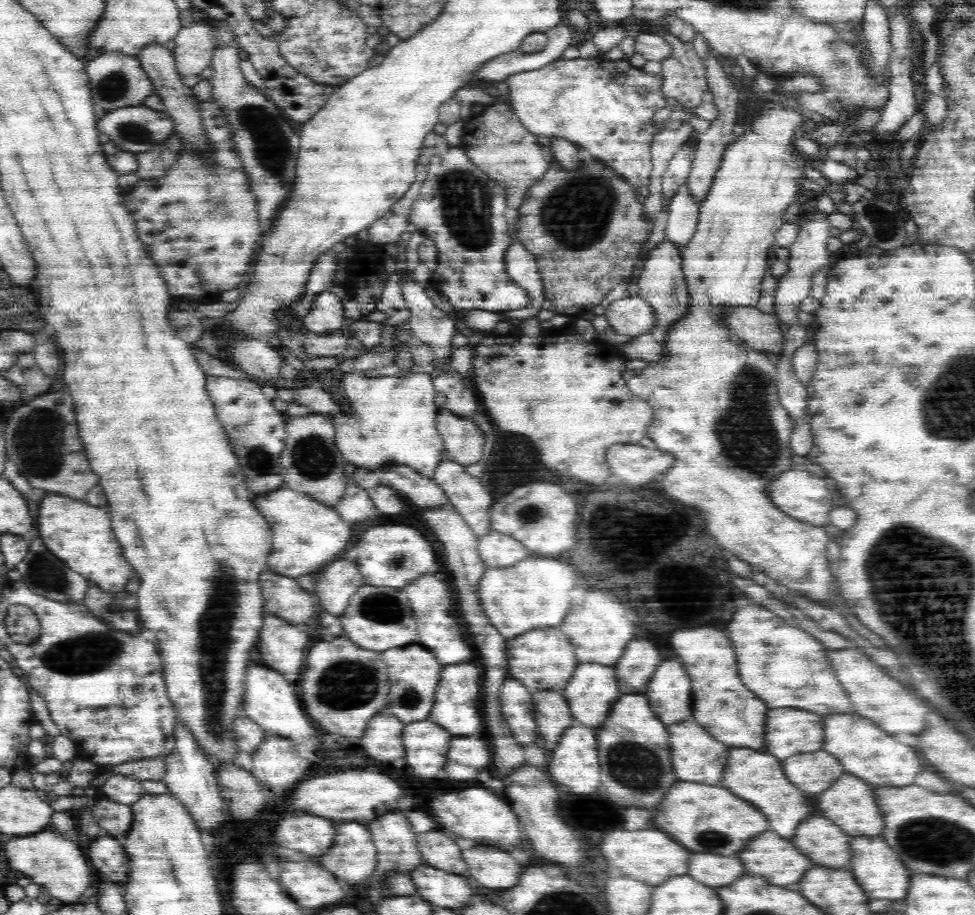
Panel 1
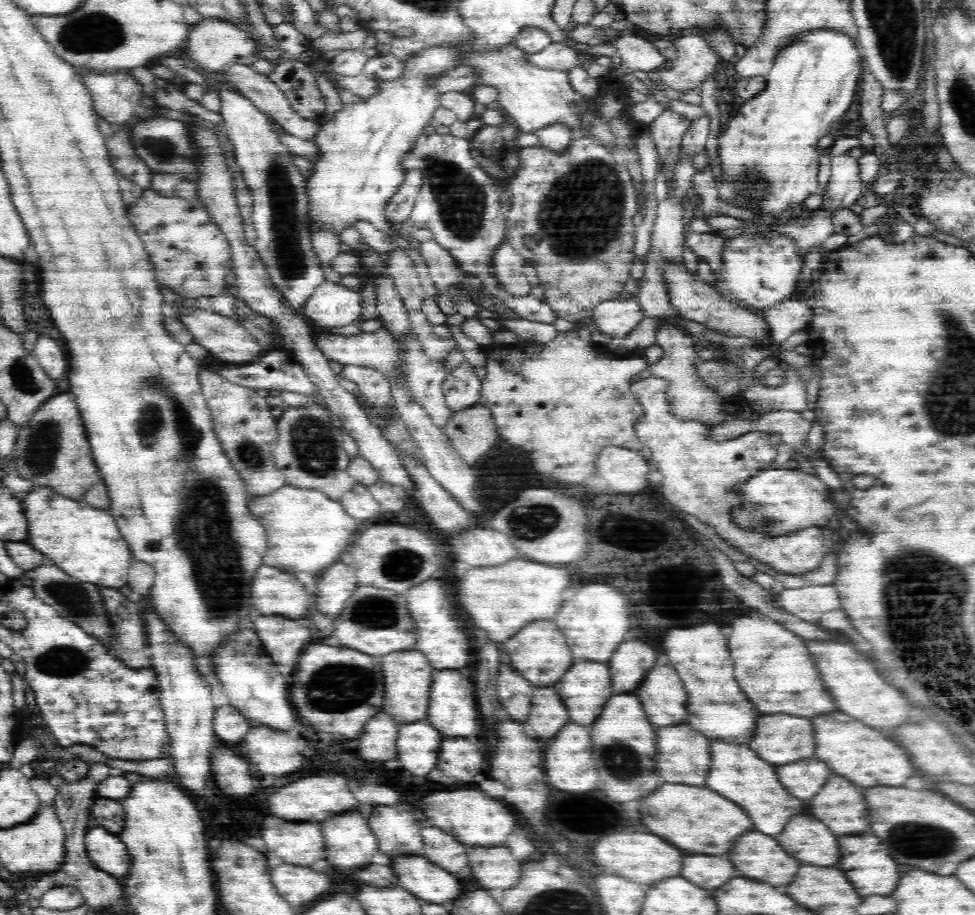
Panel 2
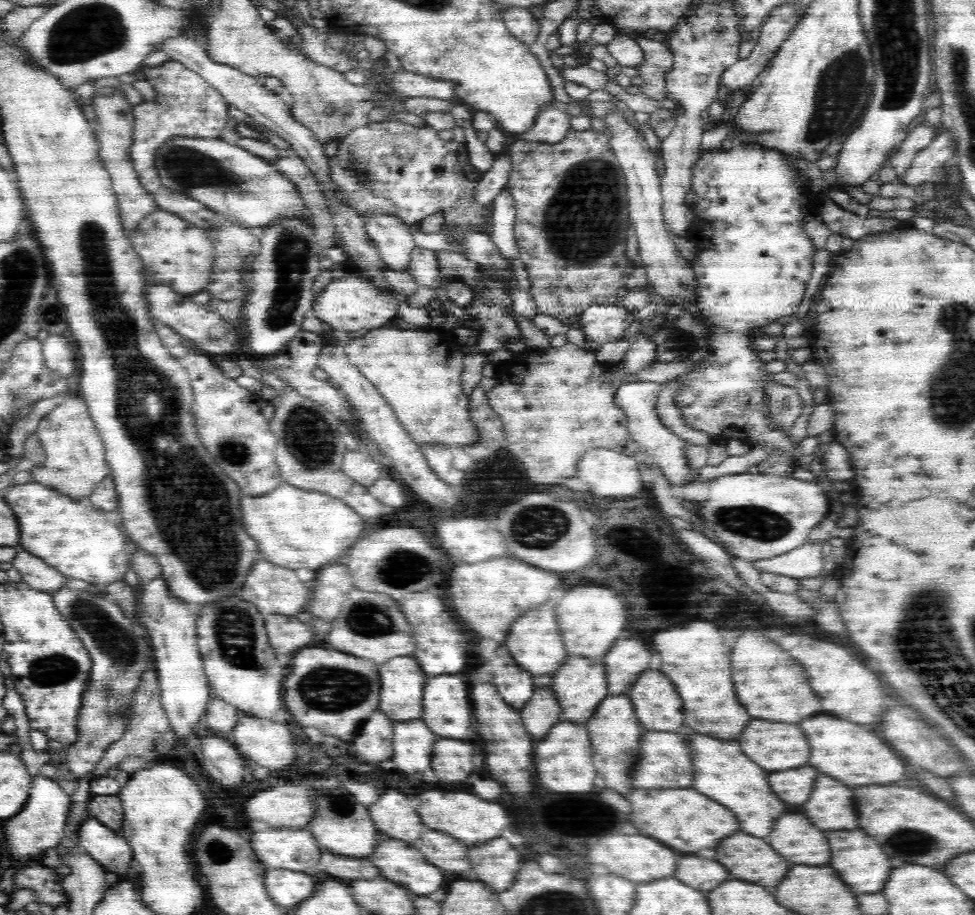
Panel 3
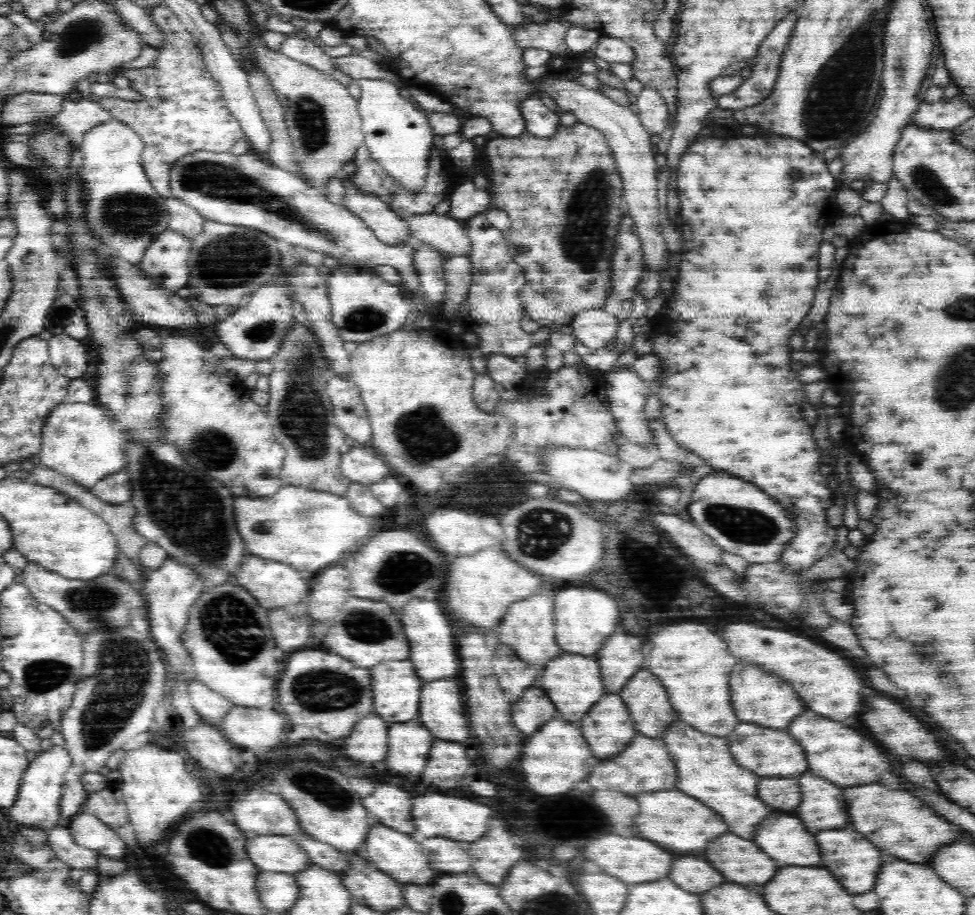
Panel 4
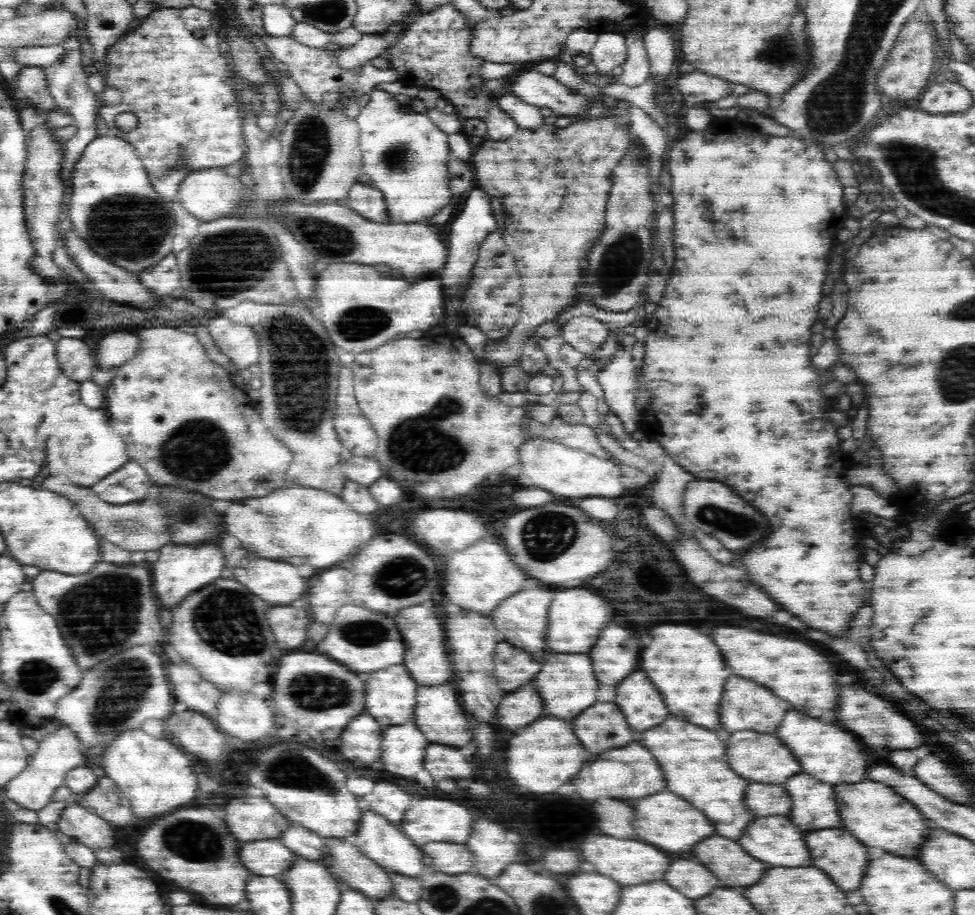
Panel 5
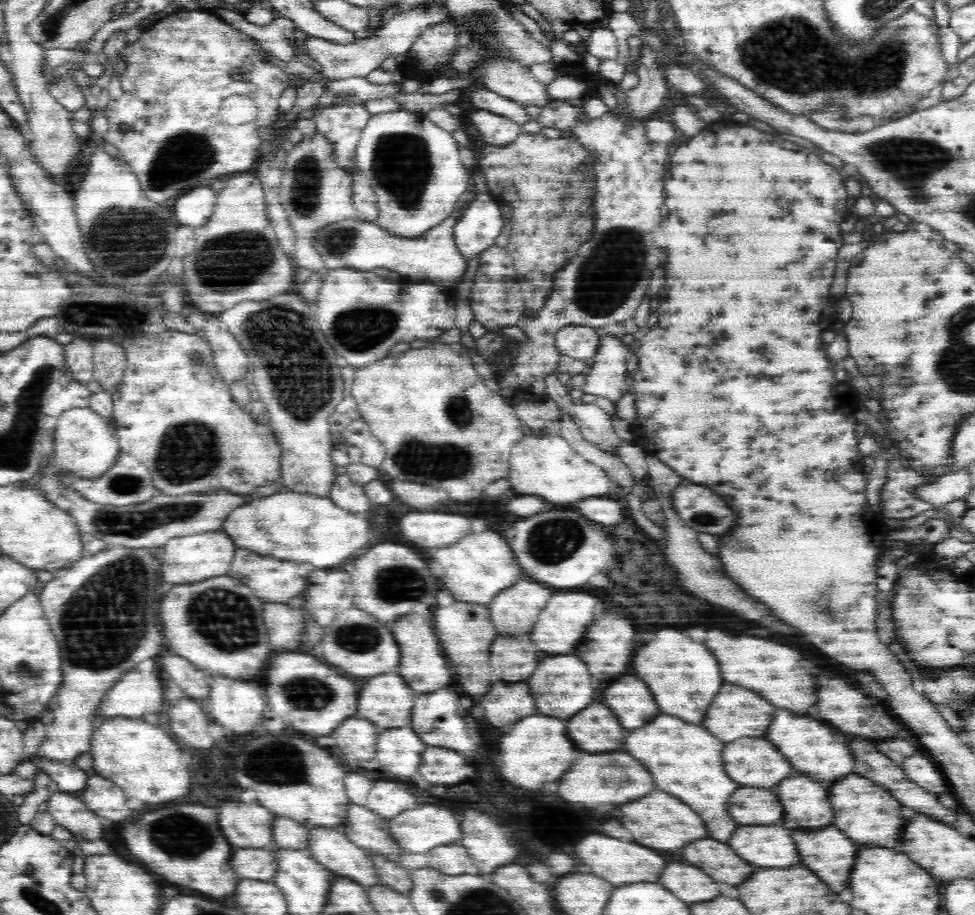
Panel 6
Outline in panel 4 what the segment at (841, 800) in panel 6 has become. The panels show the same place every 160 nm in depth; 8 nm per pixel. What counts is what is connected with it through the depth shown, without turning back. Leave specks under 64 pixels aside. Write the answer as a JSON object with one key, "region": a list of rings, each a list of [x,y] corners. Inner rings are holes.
{"region":[[[864,784],[846,788],[846,804],[850,810],[850,824],[854,830],[870,838],[880,850],[886,850],[894,856],[908,856],[902,860],[924,864],[932,858],[932,854],[940,848],[944,849],[952,840],[958,838],[958,828],[954,823],[942,820],[928,806],[924,806],[918,798],[904,790],[888,790],[882,784]]]}

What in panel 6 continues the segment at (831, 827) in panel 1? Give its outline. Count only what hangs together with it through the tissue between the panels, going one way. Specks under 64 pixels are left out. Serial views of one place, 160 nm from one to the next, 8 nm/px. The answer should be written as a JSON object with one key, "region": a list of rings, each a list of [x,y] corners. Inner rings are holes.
{"region":[[[742,826],[738,834],[730,838],[730,846],[734,846],[742,858],[762,868],[792,866],[800,860],[790,830],[778,826]]]}

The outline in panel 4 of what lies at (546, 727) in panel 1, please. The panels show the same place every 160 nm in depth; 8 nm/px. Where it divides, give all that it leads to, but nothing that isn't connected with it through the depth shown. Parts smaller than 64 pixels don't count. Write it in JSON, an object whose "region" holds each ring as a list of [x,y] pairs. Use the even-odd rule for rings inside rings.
{"region":[[[528,688],[522,694],[522,698],[518,702],[513,702],[512,706],[514,726],[518,726],[518,730],[522,730],[524,734],[536,732],[550,718],[560,718],[550,698],[538,688]]]}

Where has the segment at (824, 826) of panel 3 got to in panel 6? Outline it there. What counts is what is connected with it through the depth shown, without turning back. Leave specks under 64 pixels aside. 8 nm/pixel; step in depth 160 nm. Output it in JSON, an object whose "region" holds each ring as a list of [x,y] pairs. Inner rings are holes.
{"region":[[[792,776],[778,786],[778,798],[786,806],[782,826],[790,828],[820,828],[834,820],[834,810],[828,800],[828,790],[808,776]]]}

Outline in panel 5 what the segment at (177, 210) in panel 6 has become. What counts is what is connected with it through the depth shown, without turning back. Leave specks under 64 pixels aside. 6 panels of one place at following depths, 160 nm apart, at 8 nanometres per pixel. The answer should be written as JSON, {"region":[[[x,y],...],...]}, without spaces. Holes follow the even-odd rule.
{"region":[[[200,167],[199,170],[192,170],[179,183],[178,194],[176,200],[182,203],[182,206],[198,220],[210,221],[228,216],[230,212],[242,210],[240,206],[244,206],[244,202],[240,200],[242,188],[238,184],[236,178],[228,178],[224,174],[222,167]]]}

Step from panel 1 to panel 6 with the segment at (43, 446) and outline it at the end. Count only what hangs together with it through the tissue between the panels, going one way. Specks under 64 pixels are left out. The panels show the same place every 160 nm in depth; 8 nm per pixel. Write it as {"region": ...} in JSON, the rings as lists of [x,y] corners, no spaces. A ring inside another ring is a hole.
{"region":[[[75,407],[66,410],[57,420],[54,432],[52,459],[60,462],[63,471],[75,478],[93,480],[105,474],[116,464],[122,453],[114,426],[89,407]]]}

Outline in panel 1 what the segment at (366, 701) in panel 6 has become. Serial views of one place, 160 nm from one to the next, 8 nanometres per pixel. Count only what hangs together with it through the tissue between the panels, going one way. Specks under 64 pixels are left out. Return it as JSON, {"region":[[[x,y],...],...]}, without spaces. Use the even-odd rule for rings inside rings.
{"region":[[[406,646],[406,648],[390,648],[382,652],[382,658],[387,664],[390,676],[389,699],[385,712],[398,716],[402,722],[426,720],[432,712],[441,670],[444,665],[436,660],[433,650],[426,650],[422,646]]]}

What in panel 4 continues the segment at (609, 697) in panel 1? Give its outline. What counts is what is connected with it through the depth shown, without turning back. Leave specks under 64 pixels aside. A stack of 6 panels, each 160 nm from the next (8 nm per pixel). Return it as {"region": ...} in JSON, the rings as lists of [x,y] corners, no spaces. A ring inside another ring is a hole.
{"region":[[[564,654],[554,662],[550,662],[550,666],[544,666],[544,672],[540,678],[536,678],[534,686],[542,688],[548,694],[554,706],[558,706],[562,720],[568,722],[576,722],[584,718],[584,714],[598,702],[598,698],[606,694],[602,686],[602,671],[601,666],[598,666],[598,660],[592,656],[578,656],[578,654]]]}

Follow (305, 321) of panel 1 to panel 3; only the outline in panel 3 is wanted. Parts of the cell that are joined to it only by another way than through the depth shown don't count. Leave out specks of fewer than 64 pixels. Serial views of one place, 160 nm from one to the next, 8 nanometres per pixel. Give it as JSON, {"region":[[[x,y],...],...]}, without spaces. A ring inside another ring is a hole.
{"region":[[[349,272],[342,278],[333,279],[314,300],[312,313],[320,320],[327,322],[332,329],[340,332],[367,332],[390,325],[390,320],[398,315],[397,302],[394,297],[383,297],[378,287],[362,275]]]}

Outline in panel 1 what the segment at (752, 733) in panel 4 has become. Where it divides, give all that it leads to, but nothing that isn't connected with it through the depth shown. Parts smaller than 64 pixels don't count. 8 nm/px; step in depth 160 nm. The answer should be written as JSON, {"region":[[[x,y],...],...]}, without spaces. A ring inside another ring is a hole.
{"region":[[[776,708],[766,718],[766,752],[784,760],[800,752],[816,752],[824,744],[824,716],[798,710]]]}

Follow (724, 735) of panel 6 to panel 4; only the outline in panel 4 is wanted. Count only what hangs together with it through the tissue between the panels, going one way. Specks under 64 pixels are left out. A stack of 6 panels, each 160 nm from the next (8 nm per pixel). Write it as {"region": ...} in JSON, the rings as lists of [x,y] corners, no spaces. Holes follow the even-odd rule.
{"region":[[[740,662],[734,666],[730,690],[734,710],[738,710],[738,718],[742,718],[742,722],[758,722],[760,726],[786,728],[796,716],[800,716],[806,710],[806,706],[800,702],[796,692],[786,682],[760,670],[750,662]]]}

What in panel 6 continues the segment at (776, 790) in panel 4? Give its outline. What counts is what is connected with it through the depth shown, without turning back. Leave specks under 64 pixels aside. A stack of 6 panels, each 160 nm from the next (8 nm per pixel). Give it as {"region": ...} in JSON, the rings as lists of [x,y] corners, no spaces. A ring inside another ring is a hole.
{"region":[[[742,788],[734,794],[734,806],[730,806],[730,814],[746,824],[758,822],[776,822],[782,818],[782,804],[776,794],[762,788]]]}

